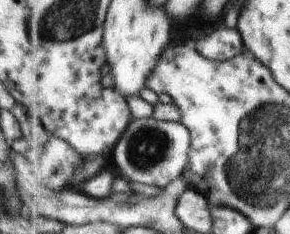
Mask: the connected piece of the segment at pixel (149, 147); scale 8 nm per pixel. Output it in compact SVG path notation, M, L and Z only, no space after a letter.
M134 118L114 149L113 156L125 179L166 188L175 179L185 175L191 150L192 133L182 121Z

